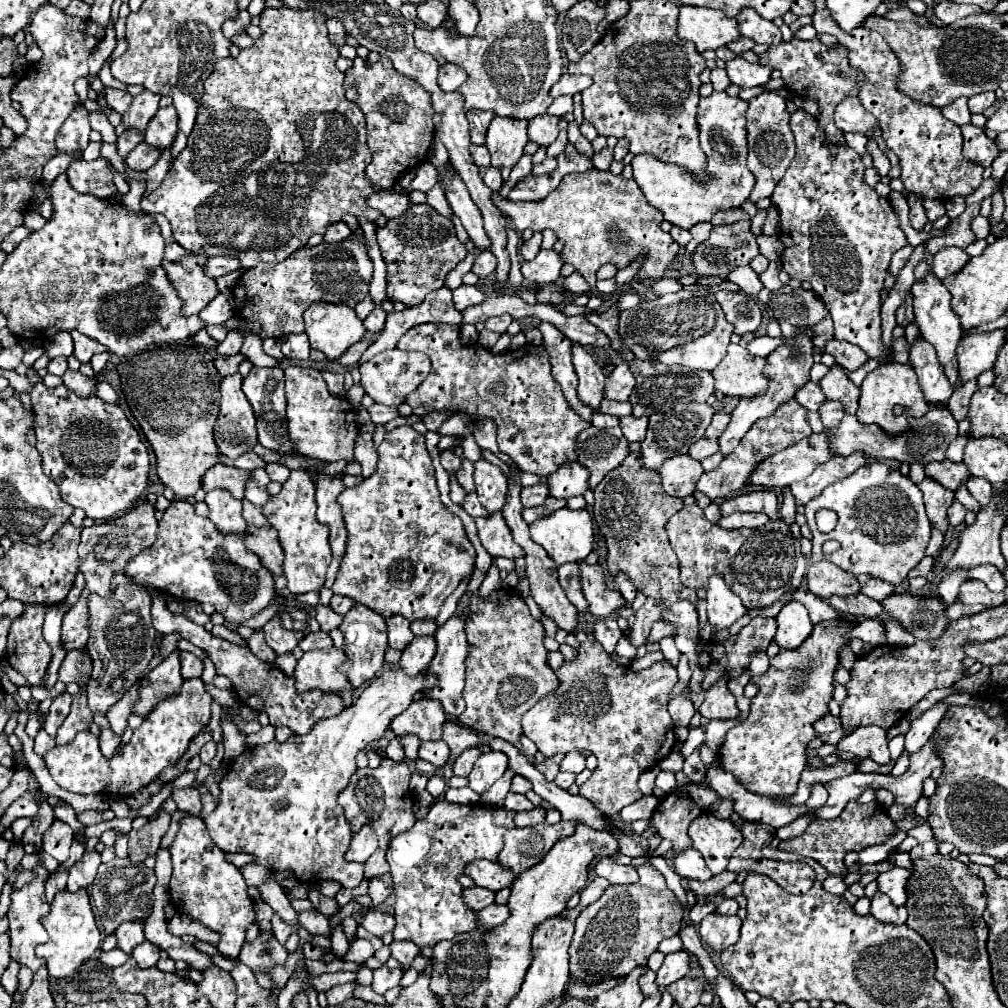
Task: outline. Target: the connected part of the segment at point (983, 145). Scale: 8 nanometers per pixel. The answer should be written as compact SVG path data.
M965 125L963 129L963 155L983 167L989 167L993 163L993 159L999 155L999 147L995 145L995 141L991 141L983 127L975 127L975 125Z

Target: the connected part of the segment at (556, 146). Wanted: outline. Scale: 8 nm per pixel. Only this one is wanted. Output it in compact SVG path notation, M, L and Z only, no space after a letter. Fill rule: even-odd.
M561 119L561 121L559 121L559 137L549 145L547 157L557 157L557 155L561 155L561 151L565 149L565 145L567 145L567 121Z

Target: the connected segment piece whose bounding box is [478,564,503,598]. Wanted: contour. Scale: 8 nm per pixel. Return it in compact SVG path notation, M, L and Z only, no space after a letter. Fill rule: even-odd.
M491 564L486 577L478 590L480 597L488 597L493 591L502 587L503 583L499 573L499 569L494 564Z

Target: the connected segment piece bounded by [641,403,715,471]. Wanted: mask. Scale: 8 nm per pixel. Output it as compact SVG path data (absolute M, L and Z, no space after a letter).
M685 403L685 405L677 405L665 413L653 413L649 415L649 429L647 429L647 437L641 443L641 455L645 461L647 469L659 471L661 463L673 455L679 453L687 453L691 443L697 443L703 435L705 429L711 423L713 417L713 407L707 403Z

